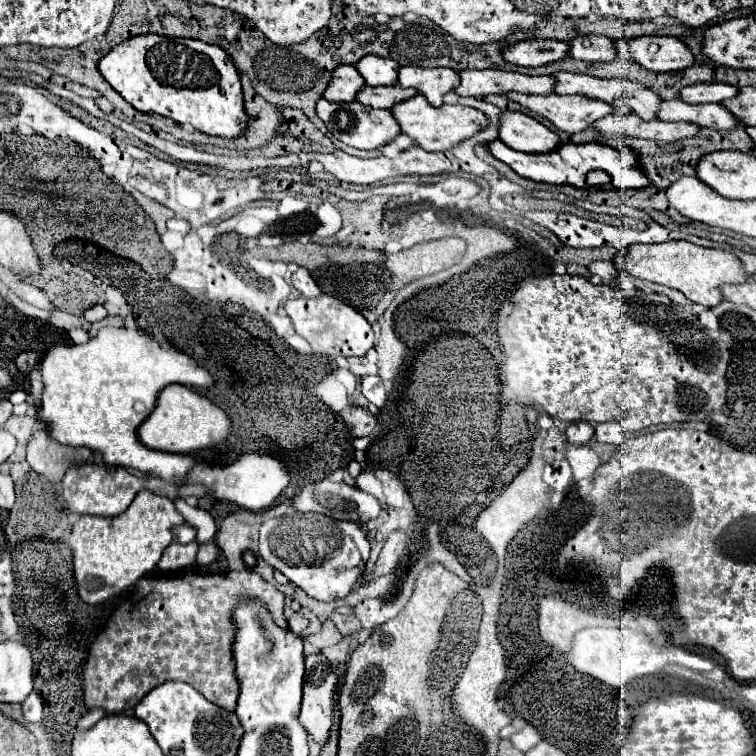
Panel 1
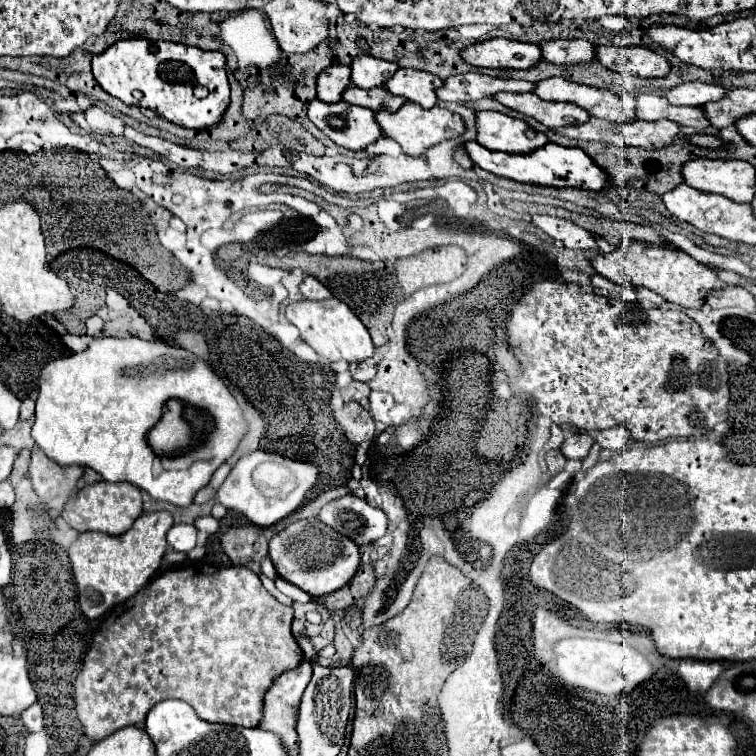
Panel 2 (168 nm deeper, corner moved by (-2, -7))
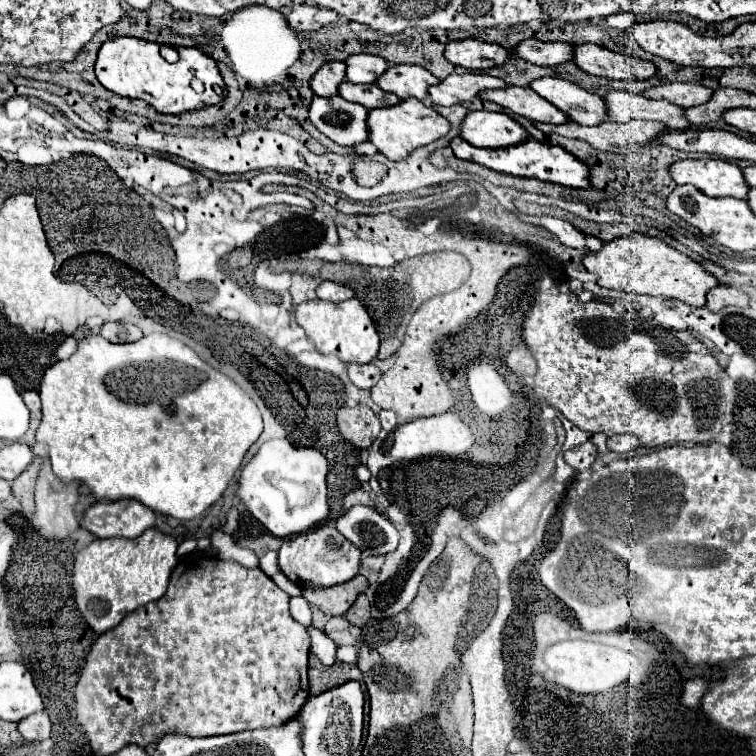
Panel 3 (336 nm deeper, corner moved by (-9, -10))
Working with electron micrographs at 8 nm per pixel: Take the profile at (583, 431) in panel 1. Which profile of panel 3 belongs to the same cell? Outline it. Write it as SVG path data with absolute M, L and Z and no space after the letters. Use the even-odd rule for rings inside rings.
M587 441L587 443L581 443L581 445L565 451L563 457L565 457L565 461L567 461L573 469L583 471L583 469L589 469L591 463L595 461L595 457L597 457L597 447Z

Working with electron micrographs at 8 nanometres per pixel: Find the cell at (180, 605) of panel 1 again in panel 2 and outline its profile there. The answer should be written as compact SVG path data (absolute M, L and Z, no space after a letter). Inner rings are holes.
M186 562L182 566L190 566L190 568L176 568L176 570L168 570L164 574L160 574L158 578L154 578L146 588L142 588L136 596L132 596L130 600L126 600L124 604L116 606L108 618L104 620L104 624L100 626L100 630L96 632L86 656L84 656L84 664L80 674L74 680L74 700L76 700L76 716L84 726L84 734L96 744L104 738L108 738L110 734L114 734L120 728L126 726L136 726L136 724L144 724L150 708L154 708L158 702L168 700L168 698L178 698L188 702L194 712L206 720L206 722L214 722L214 724L232 724L232 726L248 726L254 728L260 724L262 720L262 700L264 694L268 692L268 688L272 686L272 682L280 676L280 672L288 672L292 668L296 668L302 662L302 650L296 642L296 638L292 636L290 624L292 624L292 608L282 606L260 582L260 578L244 568L244 566L210 566L204 562Z

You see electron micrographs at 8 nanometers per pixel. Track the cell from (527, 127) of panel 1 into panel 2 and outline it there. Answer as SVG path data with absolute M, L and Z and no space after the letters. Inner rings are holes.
M476 112L476 142L488 150L516 154L516 152L532 152L536 148L542 148L548 142L548 138L546 134L532 130L520 118L510 118L500 112Z

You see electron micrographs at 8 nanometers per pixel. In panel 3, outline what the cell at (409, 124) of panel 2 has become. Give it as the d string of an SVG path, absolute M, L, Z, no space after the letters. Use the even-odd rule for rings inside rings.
M409 99L409 101L401 101L395 107L369 111L369 141L379 149L379 153L383 153L387 159L393 161L407 159L415 149L445 137L449 129L451 123L443 115L439 115L431 105L425 105L419 99Z

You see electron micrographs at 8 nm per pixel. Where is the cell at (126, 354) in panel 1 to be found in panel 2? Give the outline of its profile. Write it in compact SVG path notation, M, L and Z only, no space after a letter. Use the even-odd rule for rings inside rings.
M134 336L94 338L86 350L56 358L48 362L40 372L32 438L50 460L60 466L88 466L96 470L104 482L130 482L136 488L146 490L154 500L162 500L180 508L190 506L194 502L196 492L210 484L210 478L216 468L234 454L246 432L248 422L242 414L242 408L232 396L232 392L218 378L218 374L194 352L178 346L168 346L164 342L148 342ZM170 398L176 398L192 408L186 410L186 420L198 434L198 442L190 450L178 452L174 456L158 456L150 448L146 436L160 420L162 406Z

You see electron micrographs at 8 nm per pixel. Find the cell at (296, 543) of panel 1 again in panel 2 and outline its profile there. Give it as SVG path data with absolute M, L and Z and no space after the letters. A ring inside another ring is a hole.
M298 520L290 524L284 532L276 534L270 540L268 554L278 576L302 588L312 598L342 588L350 582L360 566L360 548L346 536L340 536L340 532L334 532L330 526L322 524L320 520Z

